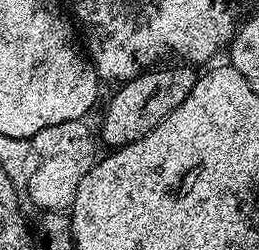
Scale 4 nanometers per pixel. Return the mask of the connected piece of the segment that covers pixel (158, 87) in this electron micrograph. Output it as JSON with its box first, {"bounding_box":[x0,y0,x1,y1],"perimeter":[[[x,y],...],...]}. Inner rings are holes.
{"bounding_box":[100,63,199,150],"perimeter":[[[169,63],[166,69],[149,67],[138,72],[129,81],[118,84],[113,98],[105,105],[105,114],[101,117],[100,140],[109,144],[110,150],[122,149],[125,145],[135,143],[135,139],[143,139],[147,131],[159,127],[187,95],[191,95],[191,87],[195,87],[199,76],[198,70],[188,63]]]}

